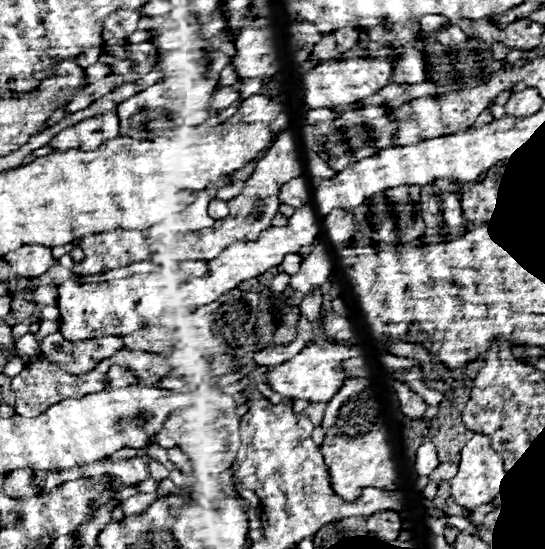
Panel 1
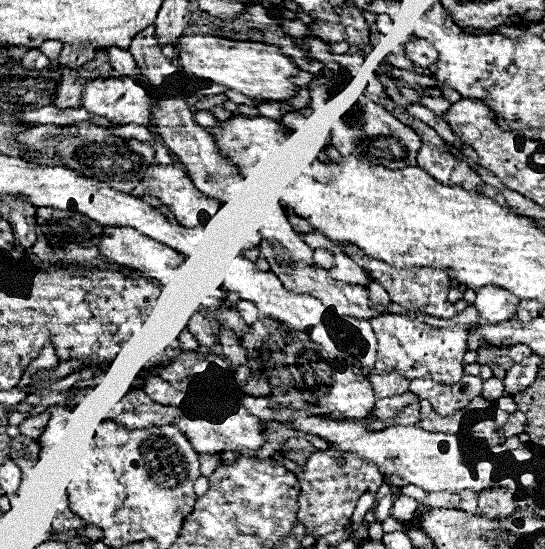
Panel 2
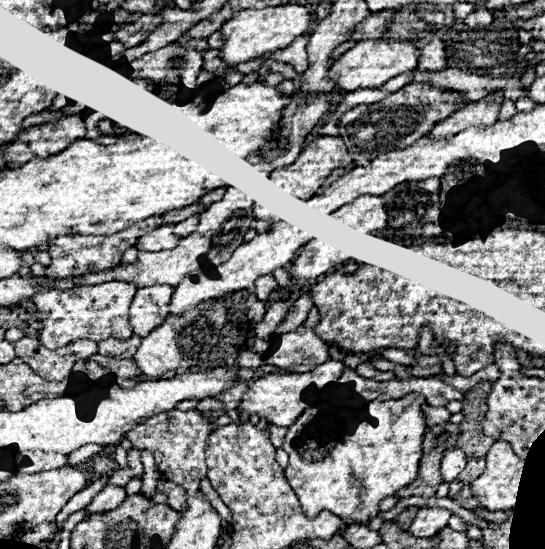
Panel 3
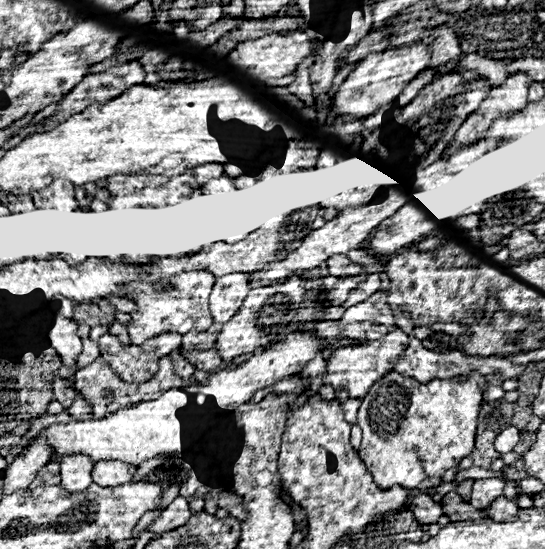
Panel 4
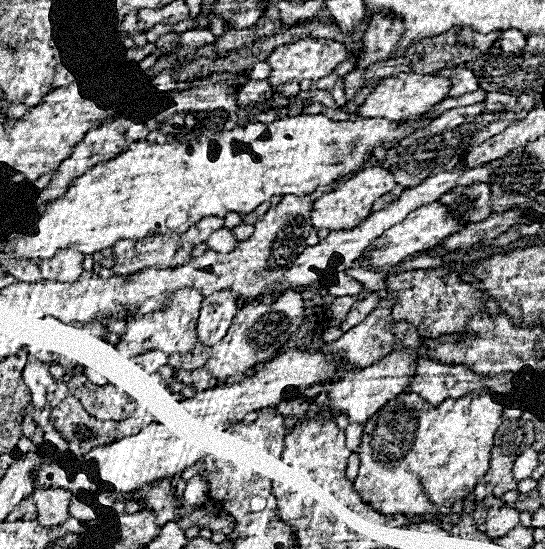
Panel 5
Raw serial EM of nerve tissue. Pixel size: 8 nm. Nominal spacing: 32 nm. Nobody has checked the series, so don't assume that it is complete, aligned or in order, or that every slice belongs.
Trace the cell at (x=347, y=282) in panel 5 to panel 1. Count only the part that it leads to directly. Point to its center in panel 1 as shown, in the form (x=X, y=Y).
(x=291, y=266)

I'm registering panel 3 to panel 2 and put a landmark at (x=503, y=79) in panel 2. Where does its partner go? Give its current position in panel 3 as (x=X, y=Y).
(x=25, y=1)

